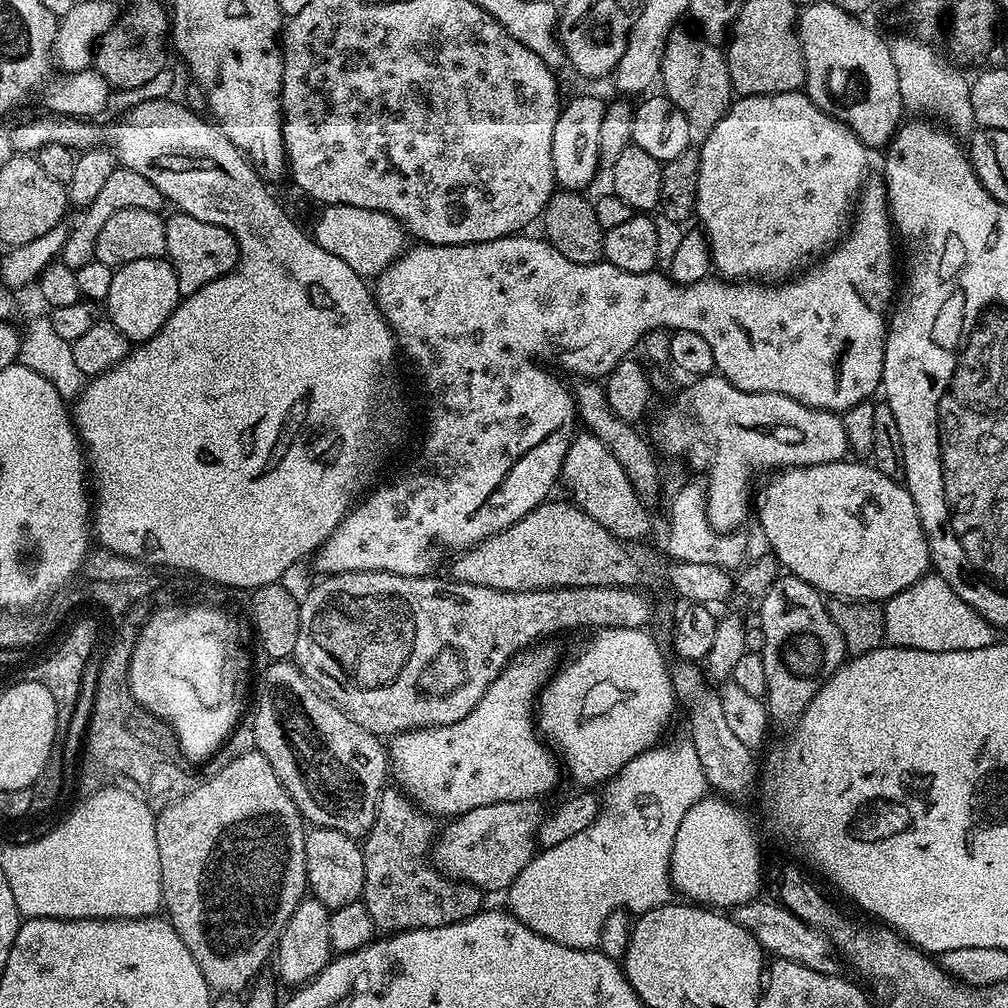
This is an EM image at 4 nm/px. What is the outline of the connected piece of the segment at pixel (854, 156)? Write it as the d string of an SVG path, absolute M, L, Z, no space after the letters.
M803 91L787 92L786 94L770 94L769 96L747 96L741 95L733 99L728 113L713 128L707 129L704 145L699 145L700 165L697 174L697 202L695 208L695 219L700 219L699 227L708 237L708 249L712 252L713 269L721 277L732 282L744 282L749 278L776 278L772 276L787 277L795 264L803 260L811 261L825 255L837 243L838 237L845 231L844 219L849 219L854 208L854 197L866 183L868 172L868 156L870 149L838 118L826 114L811 100Z

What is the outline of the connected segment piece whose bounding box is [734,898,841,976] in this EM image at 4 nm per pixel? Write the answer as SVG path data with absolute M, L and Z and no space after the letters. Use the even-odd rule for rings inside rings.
M757 898L748 904L741 904L735 909L734 919L741 924L753 938L755 938L765 953L781 960L798 962L810 970L818 970L822 974L837 975L841 971L836 956L832 953L834 944L832 940L811 926L808 921L800 921L798 917L784 908L779 902L773 902L768 898ZM766 899L766 900L764 900Z

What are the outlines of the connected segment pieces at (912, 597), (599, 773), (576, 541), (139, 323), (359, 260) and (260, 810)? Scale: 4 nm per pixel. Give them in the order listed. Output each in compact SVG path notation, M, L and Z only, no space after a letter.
M923 576L914 586L891 596L883 605L884 639L898 648L917 648L931 652L946 650L978 650L994 643L992 623L970 605L962 602L958 594L940 576Z
M643 628L593 631L592 641L580 656L565 668L563 665L539 697L539 731L556 743L555 751L567 775L569 772L580 786L603 785L617 776L626 762L659 741L656 739L672 716L670 668L664 665L655 638L648 634Z
M545 502L530 510L509 528L487 536L480 544L461 551L452 564L451 579L462 584L481 584L500 592L534 592L554 588L640 588L656 576L660 560L640 542L625 542L602 527L572 502Z
M138 258L115 269L110 278L110 294L106 301L107 319L122 330L129 342L143 342L154 338L166 326L166 318L175 310L182 297L178 290L178 278L167 258Z
M325 205L314 224L312 237L324 250L342 258L355 273L374 278L385 271L401 255L408 244L403 225L382 211L364 210L362 207Z
M253 750L248 753L242 753L240 756L236 756L229 759L224 765L225 768L220 768L212 777L208 780L208 785L205 788L200 788L200 786L193 787L191 792L185 792L179 797L180 800L177 804L172 804L169 808L164 808L161 812L158 812L156 816L156 841L158 842L158 862L160 863L160 894L162 897L163 907L168 908L168 913L166 913L166 919L169 924L172 925L172 929L178 934L178 938L182 938L182 942L186 946L186 950L190 950L190 954L194 958L194 962L198 962L198 970L202 970L202 978L206 978L209 989L216 994L240 994L249 987L250 982L257 979L260 967L264 963L271 961L274 956L274 949L277 940L280 939L282 930L286 926L286 922L290 918L290 914L294 914L294 910L299 906L301 900L305 899L306 889L308 888L308 871L306 870L306 858L304 857L304 838L306 835L306 821L303 816L301 816L298 806L289 798L288 792L282 786L282 782L278 778L278 774L274 774L274 766L270 766L270 762L264 757L259 750Z

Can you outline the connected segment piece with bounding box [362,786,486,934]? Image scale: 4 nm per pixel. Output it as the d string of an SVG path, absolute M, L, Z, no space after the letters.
M385 787L378 802L374 826L362 840L362 899L381 933L450 926L470 919L485 907L486 896L481 889L463 880L451 879L429 863L438 836L438 824L436 828L435 823L437 821L399 787Z

